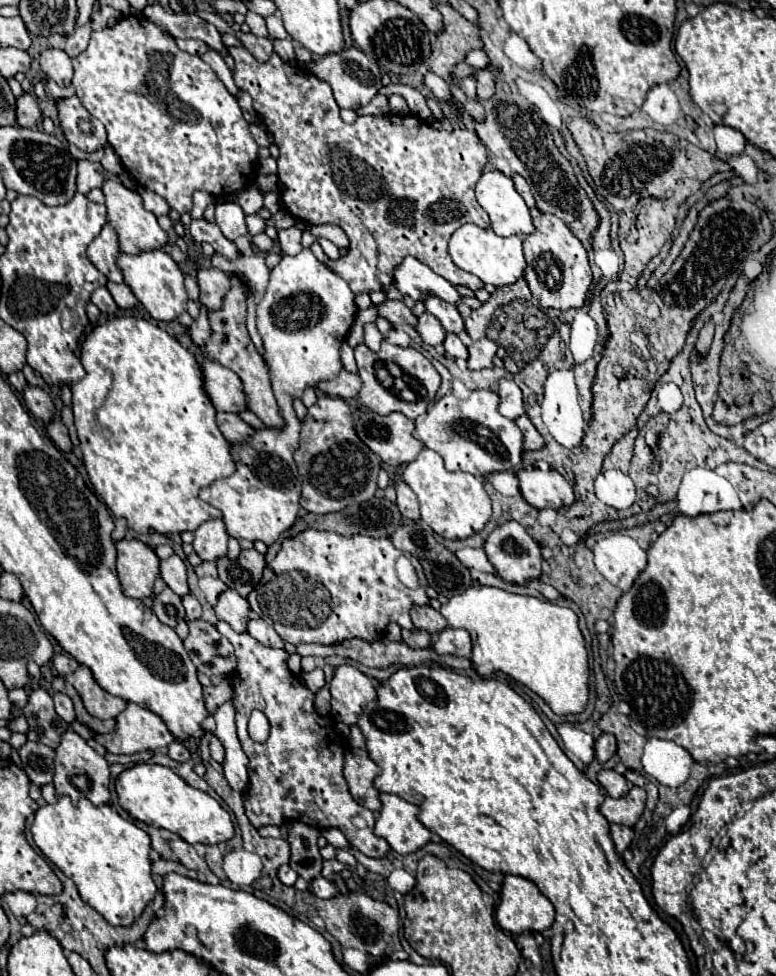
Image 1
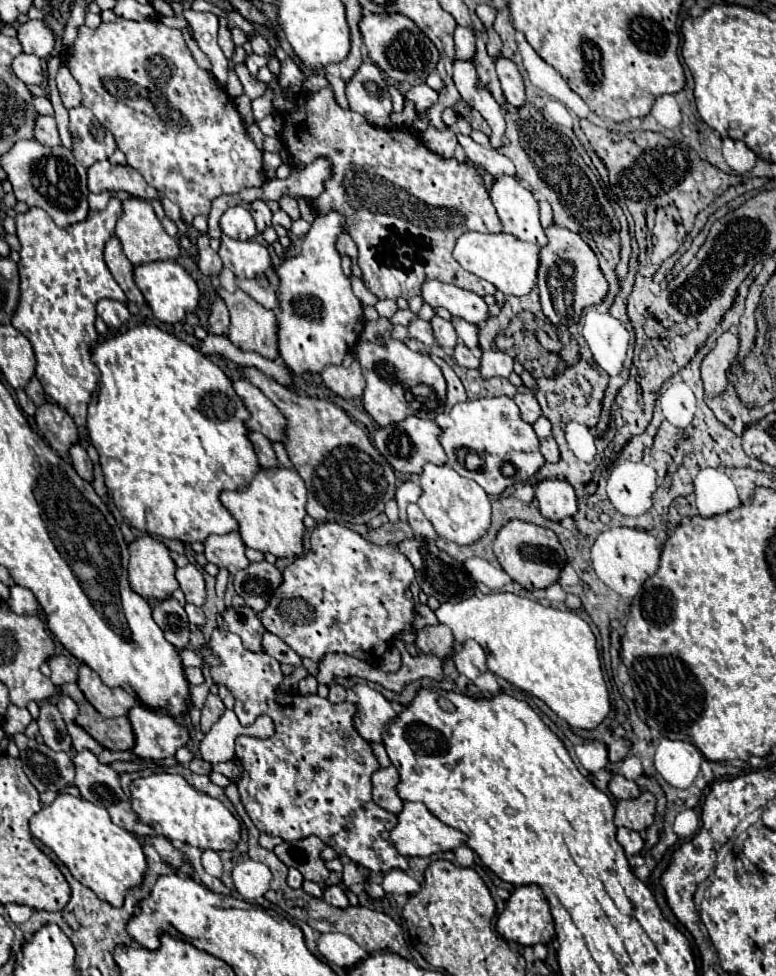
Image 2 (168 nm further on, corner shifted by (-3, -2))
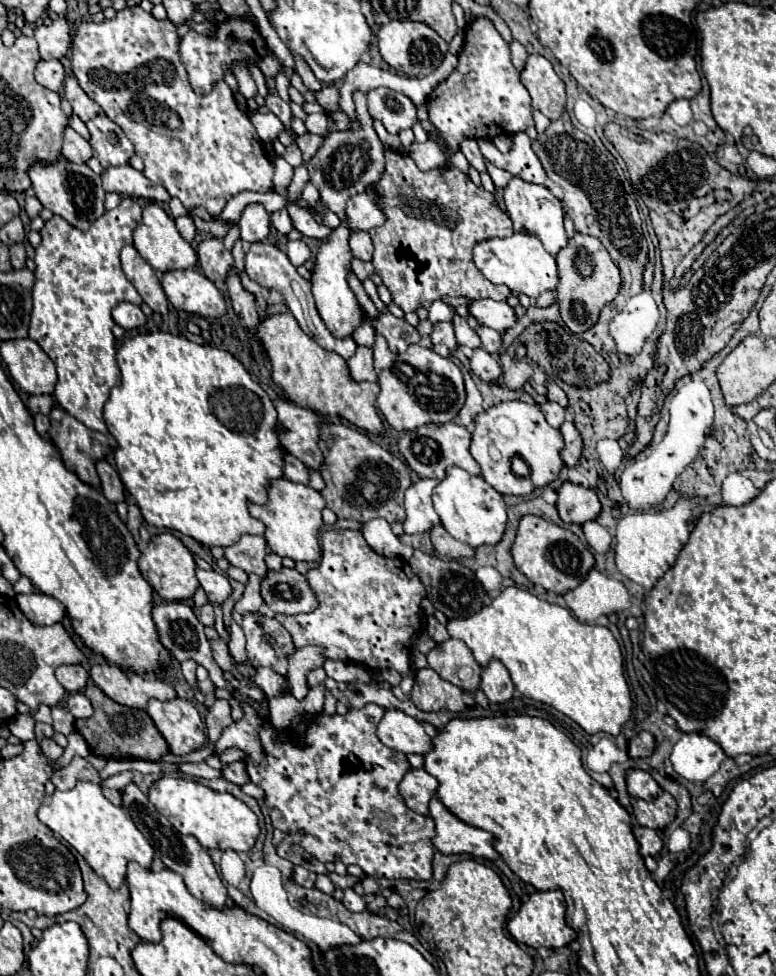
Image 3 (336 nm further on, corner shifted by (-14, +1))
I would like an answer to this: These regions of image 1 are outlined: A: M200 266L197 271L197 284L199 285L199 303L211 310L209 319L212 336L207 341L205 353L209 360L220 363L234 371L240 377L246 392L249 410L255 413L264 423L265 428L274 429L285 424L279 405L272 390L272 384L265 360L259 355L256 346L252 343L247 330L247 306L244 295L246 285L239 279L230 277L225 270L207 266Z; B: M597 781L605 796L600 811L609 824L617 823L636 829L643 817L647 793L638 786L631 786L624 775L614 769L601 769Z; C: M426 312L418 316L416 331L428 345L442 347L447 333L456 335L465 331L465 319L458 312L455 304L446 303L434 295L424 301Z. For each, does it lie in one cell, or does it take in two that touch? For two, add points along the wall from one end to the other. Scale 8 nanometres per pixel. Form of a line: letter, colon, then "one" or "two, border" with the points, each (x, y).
A: two, border (232, 278), (229, 281), (230, 286), (224, 295), (221, 307), (211, 311)
B: two, border (631, 786), (627, 793), (621, 796), (606, 795)
C: two, border (426, 312), (432, 314), (447, 332)

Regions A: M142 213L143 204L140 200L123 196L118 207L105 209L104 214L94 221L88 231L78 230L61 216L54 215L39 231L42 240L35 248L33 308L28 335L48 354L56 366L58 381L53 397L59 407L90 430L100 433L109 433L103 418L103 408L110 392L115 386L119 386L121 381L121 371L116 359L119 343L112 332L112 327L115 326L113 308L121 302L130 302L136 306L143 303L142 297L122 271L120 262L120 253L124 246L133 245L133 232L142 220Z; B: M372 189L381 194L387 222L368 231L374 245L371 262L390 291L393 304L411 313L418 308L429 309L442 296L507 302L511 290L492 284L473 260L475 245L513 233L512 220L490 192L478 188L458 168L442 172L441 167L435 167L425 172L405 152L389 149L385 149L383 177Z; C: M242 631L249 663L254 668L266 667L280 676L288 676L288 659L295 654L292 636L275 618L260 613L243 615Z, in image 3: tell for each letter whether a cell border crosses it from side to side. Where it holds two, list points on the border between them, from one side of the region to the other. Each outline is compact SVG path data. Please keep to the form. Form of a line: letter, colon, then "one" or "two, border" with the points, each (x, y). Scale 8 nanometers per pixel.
A: one
B: one
C: one

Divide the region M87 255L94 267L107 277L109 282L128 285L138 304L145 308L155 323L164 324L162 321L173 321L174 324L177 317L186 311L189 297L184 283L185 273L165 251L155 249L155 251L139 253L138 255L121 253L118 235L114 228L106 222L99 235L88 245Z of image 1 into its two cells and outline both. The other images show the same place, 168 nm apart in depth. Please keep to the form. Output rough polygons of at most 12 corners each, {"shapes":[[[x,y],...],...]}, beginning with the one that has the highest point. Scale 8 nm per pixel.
{"shapes":[[[106,222],[87,247],[94,267],[109,282],[125,283],[117,265],[118,235]],[[159,249],[121,253],[125,285],[155,323],[186,311],[185,273]]]}

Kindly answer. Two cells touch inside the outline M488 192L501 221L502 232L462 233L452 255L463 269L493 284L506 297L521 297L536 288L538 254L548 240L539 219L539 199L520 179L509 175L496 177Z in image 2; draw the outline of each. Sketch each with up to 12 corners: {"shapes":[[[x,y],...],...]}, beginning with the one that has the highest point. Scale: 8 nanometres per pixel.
{"shapes":[[[516,176],[488,190],[502,233],[545,246],[538,197]],[[466,232],[452,255],[506,297],[536,288],[538,245]]]}

